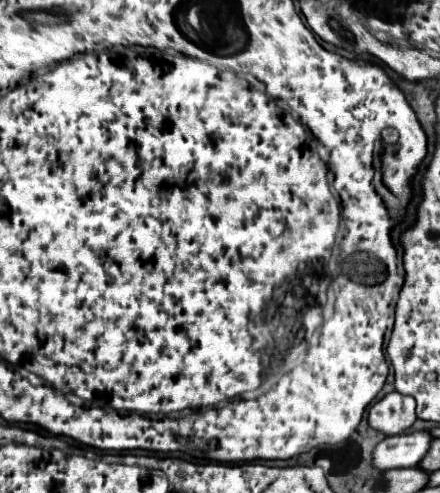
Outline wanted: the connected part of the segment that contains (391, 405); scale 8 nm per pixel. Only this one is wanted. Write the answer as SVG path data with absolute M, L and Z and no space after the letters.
M388 393L368 411L368 425L384 435L400 435L416 421L416 401L400 393Z

